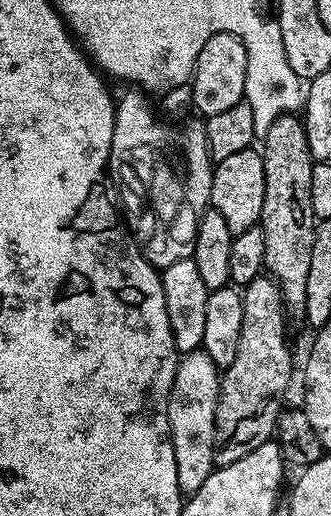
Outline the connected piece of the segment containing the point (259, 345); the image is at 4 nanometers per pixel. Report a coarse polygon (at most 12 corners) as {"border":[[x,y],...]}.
{"border":[[277,283],[242,291],[220,375],[214,461],[271,442],[294,359]]}

